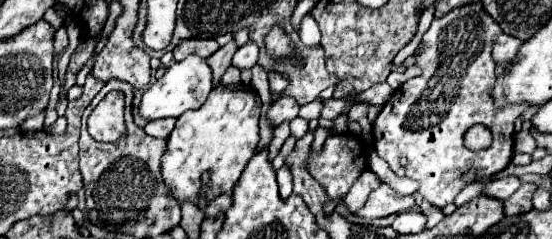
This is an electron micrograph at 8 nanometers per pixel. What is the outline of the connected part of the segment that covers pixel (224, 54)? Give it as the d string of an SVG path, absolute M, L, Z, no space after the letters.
M231 41L225 47L221 47L217 51L217 55L211 55L211 59L207 59L207 63L209 63L211 71L213 71L213 87L219 87L221 85L223 71L227 71L227 67L231 65L231 57L233 57L235 51L237 51L235 41Z

